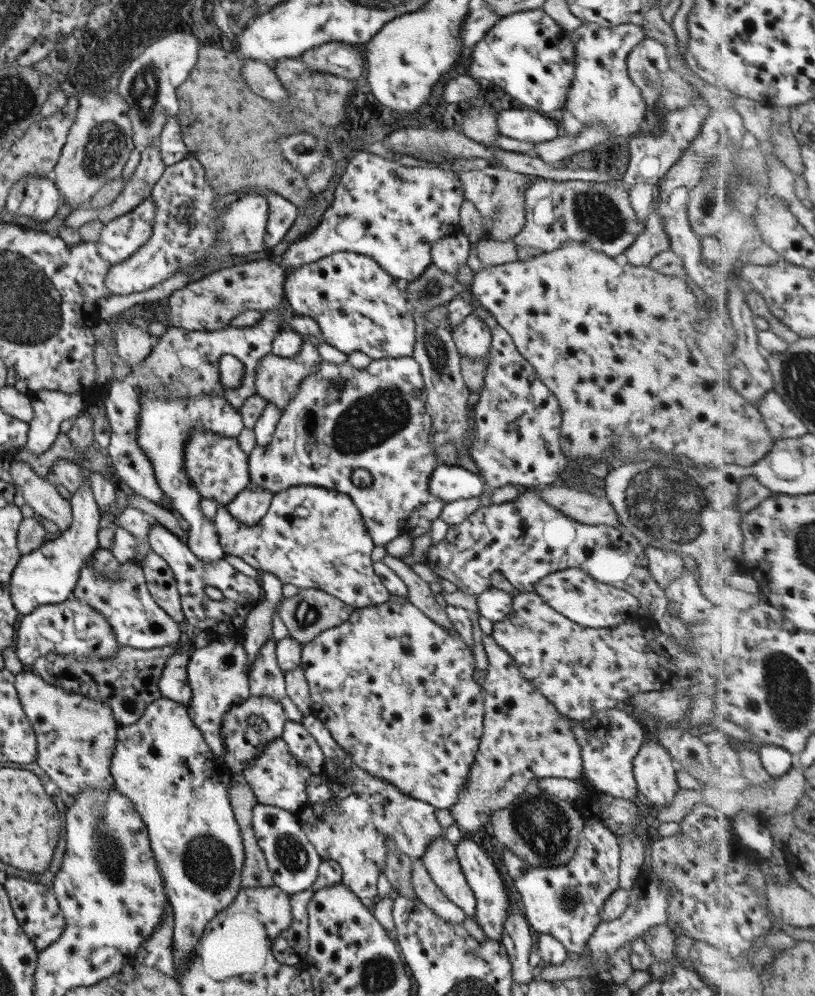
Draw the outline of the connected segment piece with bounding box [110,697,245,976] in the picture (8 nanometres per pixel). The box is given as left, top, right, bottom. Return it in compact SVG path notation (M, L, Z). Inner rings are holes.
M164 697L151 702L134 724L119 727L117 740L110 759L110 772L115 788L130 798L146 823L150 848L173 908L172 957L175 976L178 976L189 966L207 924L232 904L242 887L245 852L230 802L233 773L222 758L214 756L202 731L190 720L187 708Z

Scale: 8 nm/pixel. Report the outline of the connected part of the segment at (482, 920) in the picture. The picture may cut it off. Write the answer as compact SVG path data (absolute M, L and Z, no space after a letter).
M462 839L455 848L462 872L466 877L468 886L474 891L474 896L476 897L474 914L476 921L489 940L500 942L502 933L504 933L504 921L506 921L508 909L516 903L514 902L516 895L507 886L504 876L500 874L500 870L498 870L494 860L492 860L492 856L475 841Z

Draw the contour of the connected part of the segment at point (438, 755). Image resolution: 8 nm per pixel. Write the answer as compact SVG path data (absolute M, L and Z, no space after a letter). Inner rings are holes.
M384 602L376 606L362 606L355 608L353 614L339 626L323 631L314 640L302 646L301 665L304 669L304 677L310 687L312 699L311 715L322 719L332 738L342 746L344 752L349 754L351 760L374 778L382 778L388 784L396 786L404 794L410 794L410 798L418 798L422 802L428 802L436 809L449 810L460 799L462 790L468 784L468 778L475 764L474 756L478 754L480 738L484 732L484 700L483 687L478 680L473 679L476 668L474 654L457 632L450 633L444 628L437 626L430 618L427 618L416 605L412 603Z

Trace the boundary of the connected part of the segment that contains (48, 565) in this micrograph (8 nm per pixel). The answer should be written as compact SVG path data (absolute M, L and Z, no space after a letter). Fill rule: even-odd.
M80 466L83 486L75 492L69 501L73 513L72 527L68 531L64 531L53 542L44 543L40 548L22 555L22 558L20 558L16 568L13 570L10 582L10 599L12 599L12 603L14 603L19 613L26 614L32 612L36 606L42 606L42 604L58 604L59 602L71 599L73 597L72 590L77 586L82 566L86 564L86 558L93 556L96 548L100 548L98 534L100 522L102 522L101 511L99 510L99 505L96 503L93 488L91 488L91 476L88 475L89 472L90 470Z

